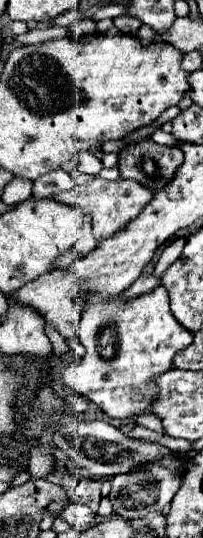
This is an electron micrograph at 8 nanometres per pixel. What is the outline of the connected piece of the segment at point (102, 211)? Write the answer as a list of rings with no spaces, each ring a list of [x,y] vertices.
[[[93,177],[89,183],[75,185],[73,189],[69,189],[65,193],[57,193],[55,199],[61,201],[61,203],[67,203],[67,205],[77,205],[85,213],[91,213],[91,217],[93,217],[93,235],[95,235],[97,241],[101,241],[105,237],[111,237],[111,233],[119,231],[129,221],[133,221],[141,213],[143,205],[147,205],[153,199],[153,191],[145,185],[141,185],[139,181],[133,181],[133,179],[105,181],[101,177]]]

